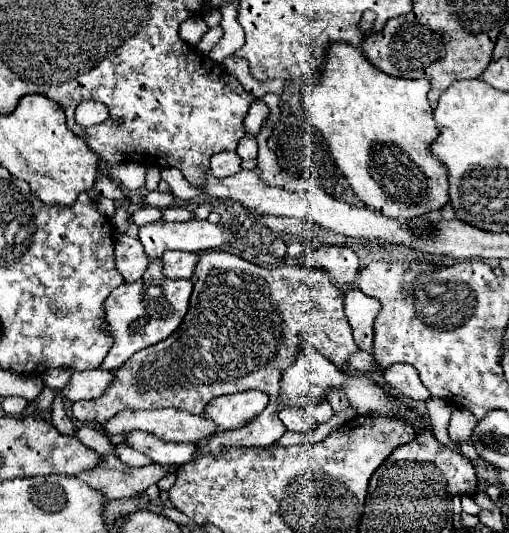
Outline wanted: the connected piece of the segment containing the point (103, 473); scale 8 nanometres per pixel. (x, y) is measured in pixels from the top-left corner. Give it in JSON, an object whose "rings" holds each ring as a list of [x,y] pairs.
{"rings":[[[106,455],[102,459],[104,467],[96,467],[96,471],[86,471],[78,477],[82,477],[82,481],[92,489],[100,491],[108,501],[128,499],[136,493],[146,491],[166,475],[178,471],[178,465],[146,465],[132,469],[114,455]]]}

